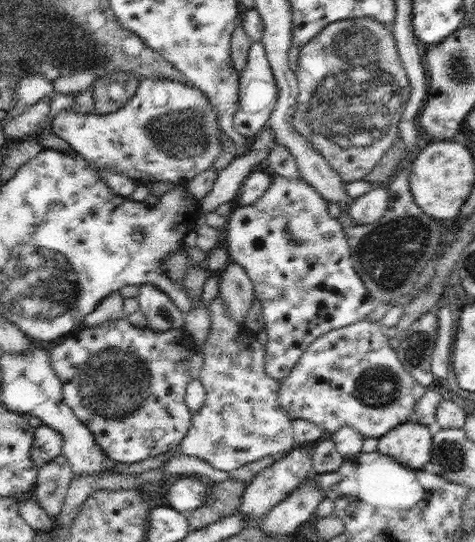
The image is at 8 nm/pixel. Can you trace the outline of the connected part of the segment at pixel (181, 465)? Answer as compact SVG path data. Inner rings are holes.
M177 453L170 457L170 459L163 464L163 468L165 474L164 479L170 477L171 474L200 474L200 476L206 476L206 478L210 478L210 480L215 483L230 479L228 472L218 470L202 459L182 453Z

